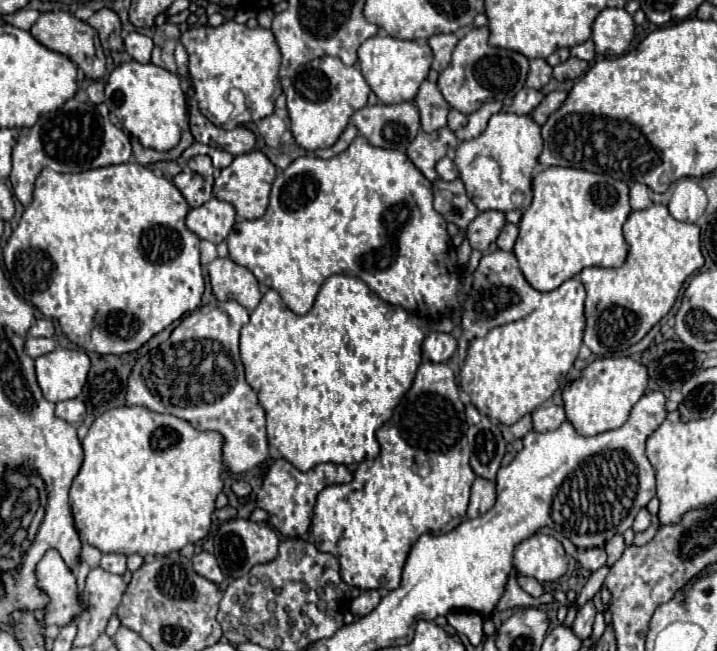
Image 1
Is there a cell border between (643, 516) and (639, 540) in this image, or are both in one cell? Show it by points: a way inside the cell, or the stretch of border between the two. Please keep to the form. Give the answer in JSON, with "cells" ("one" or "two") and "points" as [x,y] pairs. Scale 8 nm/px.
{"cells":"two","points":[[635,533],[645,532],[649,528],[649,526],[651,525],[652,515]]}

